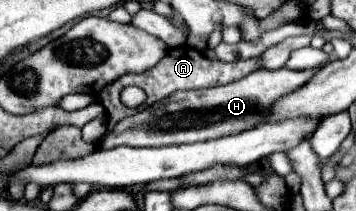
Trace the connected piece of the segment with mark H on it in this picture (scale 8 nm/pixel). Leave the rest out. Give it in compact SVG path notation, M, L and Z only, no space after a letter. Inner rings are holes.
M278 68L278 70L254 70L242 80L236 80L226 86L216 86L216 88L204 88L204 90L180 90L170 94L168 98L152 104L150 108L128 116L120 120L114 130L100 140L94 142L96 150L110 150L116 146L168 146L168 144L190 144L190 142L200 142L200 140L212 140L220 136L228 136L232 132L244 132L246 128L252 128L264 120L264 108L272 104L272 100L278 100L284 96L284 92L290 92L292 88L300 88L304 80L308 80L312 72L292 72L288 68Z

